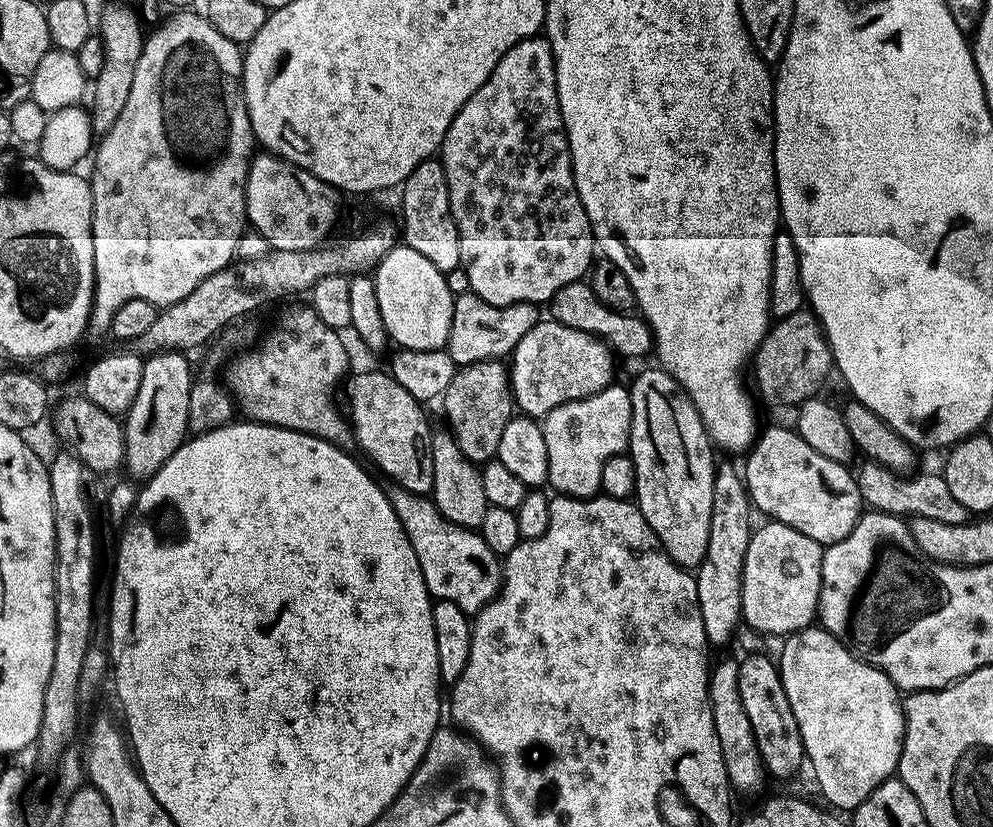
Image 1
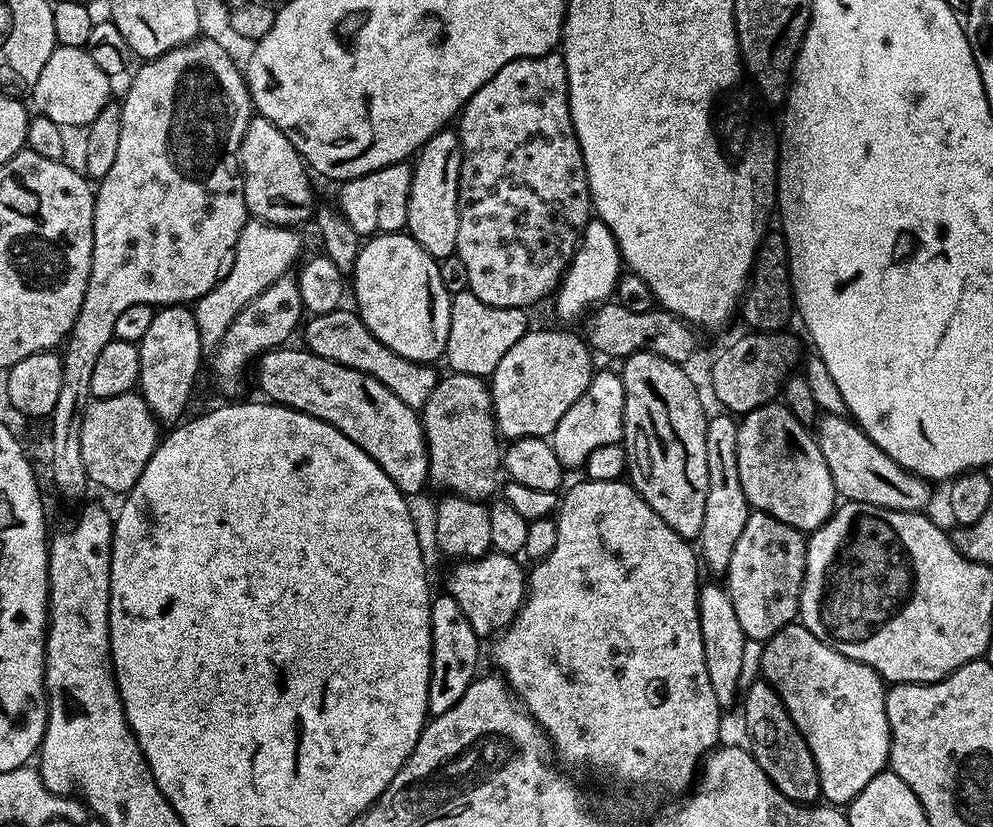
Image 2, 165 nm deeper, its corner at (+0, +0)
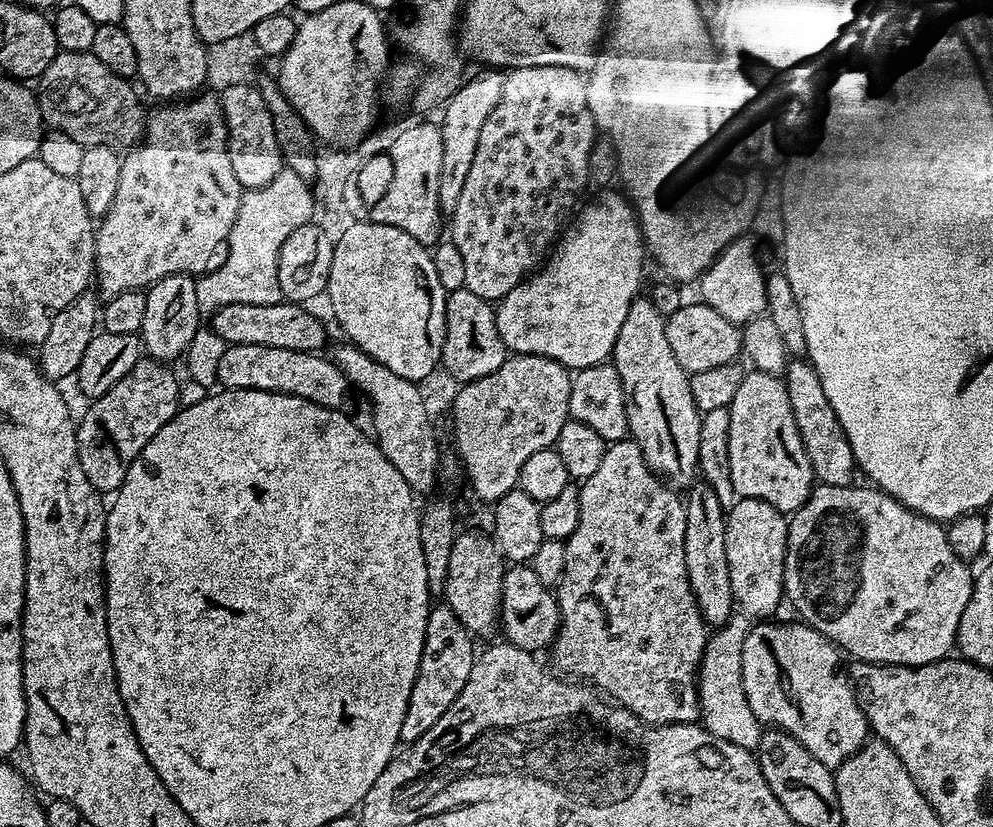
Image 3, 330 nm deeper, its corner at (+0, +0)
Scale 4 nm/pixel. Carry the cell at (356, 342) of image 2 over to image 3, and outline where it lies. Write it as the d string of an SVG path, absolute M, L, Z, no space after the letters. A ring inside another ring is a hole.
M291 302L254 306L253 304L235 304L222 306L217 312L211 313L210 331L225 340L227 345L241 344L242 346L274 346L282 350L298 350L299 352L319 353L324 344L325 321L319 320L308 313L304 306Z

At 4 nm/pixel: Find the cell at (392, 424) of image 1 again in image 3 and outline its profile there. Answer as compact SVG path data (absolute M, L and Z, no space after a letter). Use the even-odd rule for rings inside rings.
M227 345L219 361L216 383L221 389L266 390L281 392L287 396L306 398L318 406L327 408L345 407L350 385L342 370L331 359L323 360L323 355L298 350L282 350L274 346Z

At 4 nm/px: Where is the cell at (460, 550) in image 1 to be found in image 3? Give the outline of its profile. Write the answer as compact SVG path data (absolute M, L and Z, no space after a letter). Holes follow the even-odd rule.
M512 566L504 573L502 602L500 603L500 624L503 639L533 654L547 649L560 630L560 602L557 593L542 586L538 574L531 566Z

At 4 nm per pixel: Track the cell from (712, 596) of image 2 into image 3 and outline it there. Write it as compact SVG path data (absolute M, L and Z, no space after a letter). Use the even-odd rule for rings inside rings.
M697 482L687 489L686 503L686 570L690 590L700 607L700 613L709 629L718 630L734 614L730 590L730 566L726 563L726 509L718 502L718 494L710 486Z

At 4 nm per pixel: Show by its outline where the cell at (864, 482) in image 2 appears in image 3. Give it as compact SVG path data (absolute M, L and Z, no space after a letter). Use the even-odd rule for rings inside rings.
M792 358L789 359L788 369L782 379L790 398L790 410L794 414L798 434L802 438L802 446L806 450L806 458L810 458L813 477L819 483L830 486L852 484L855 476L858 476L856 459L834 414L834 406L830 406L830 398L826 398L826 390L822 390L822 378L818 378L818 370L814 370L811 360L807 358Z

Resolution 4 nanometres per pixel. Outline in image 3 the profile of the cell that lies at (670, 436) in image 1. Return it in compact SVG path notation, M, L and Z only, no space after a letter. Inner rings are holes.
M637 295L636 301L630 306L626 314L626 322L622 322L622 330L618 330L617 342L613 346L610 360L615 364L622 378L631 439L636 441L646 462L661 480L677 490L691 488L697 483L700 471L698 430L702 414L696 408L694 398L690 394L689 373L684 372L682 366L678 366L678 358L674 358L674 350L670 350L670 338L666 338L666 317L657 310L654 302L647 295Z

